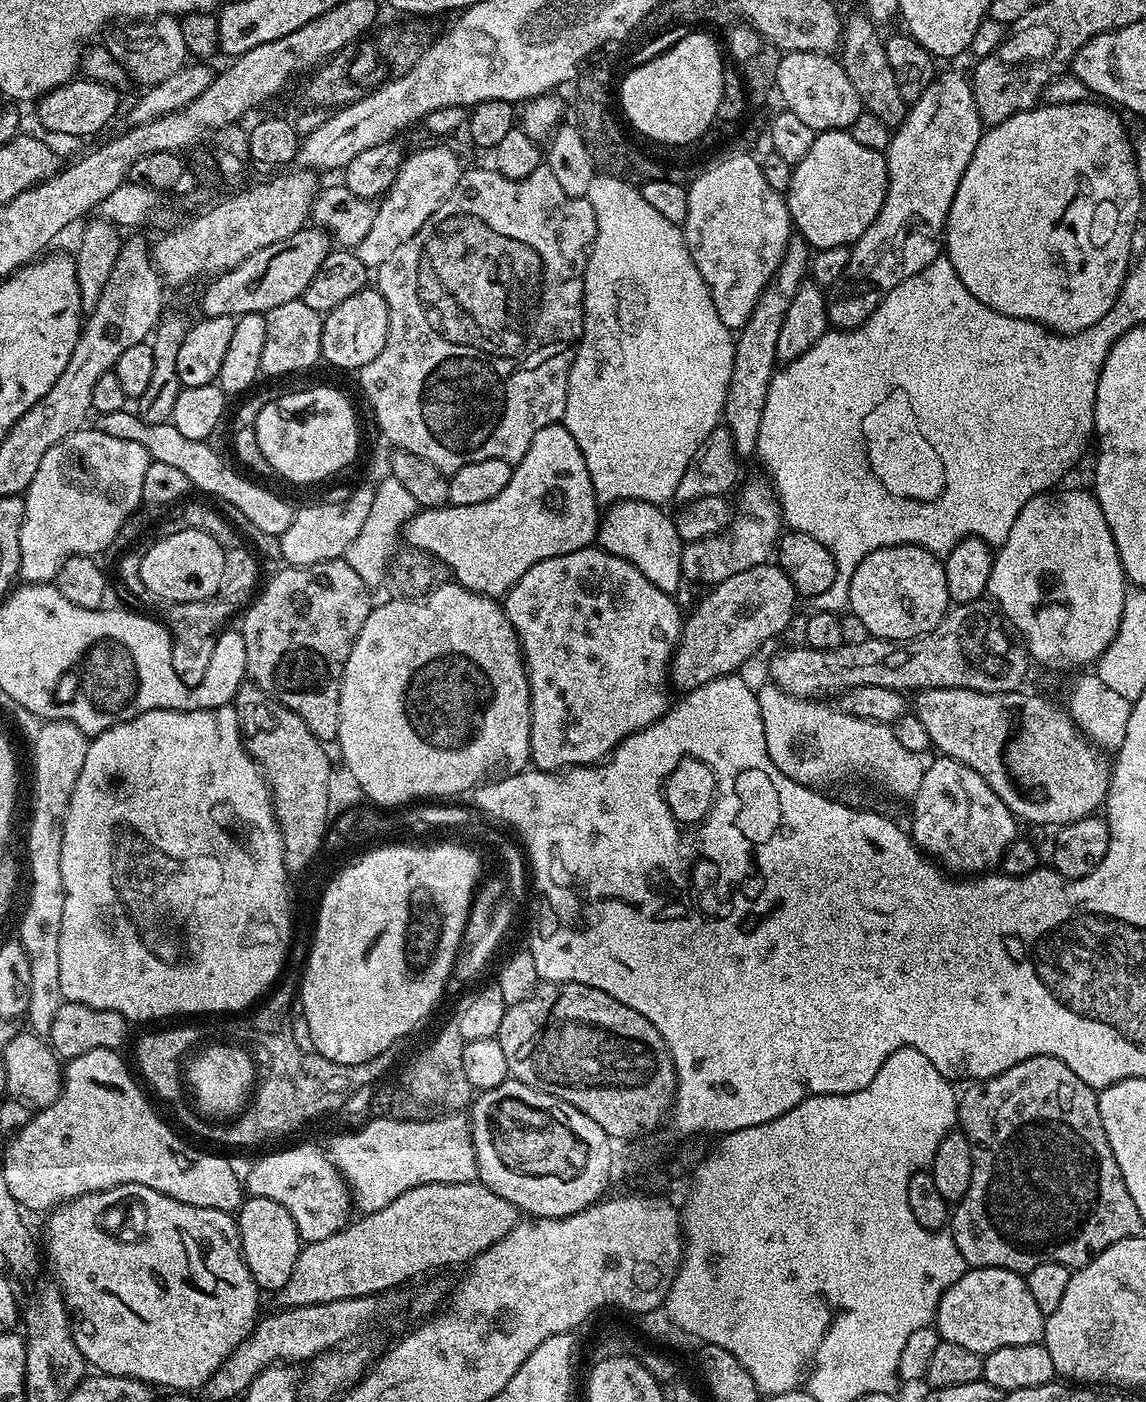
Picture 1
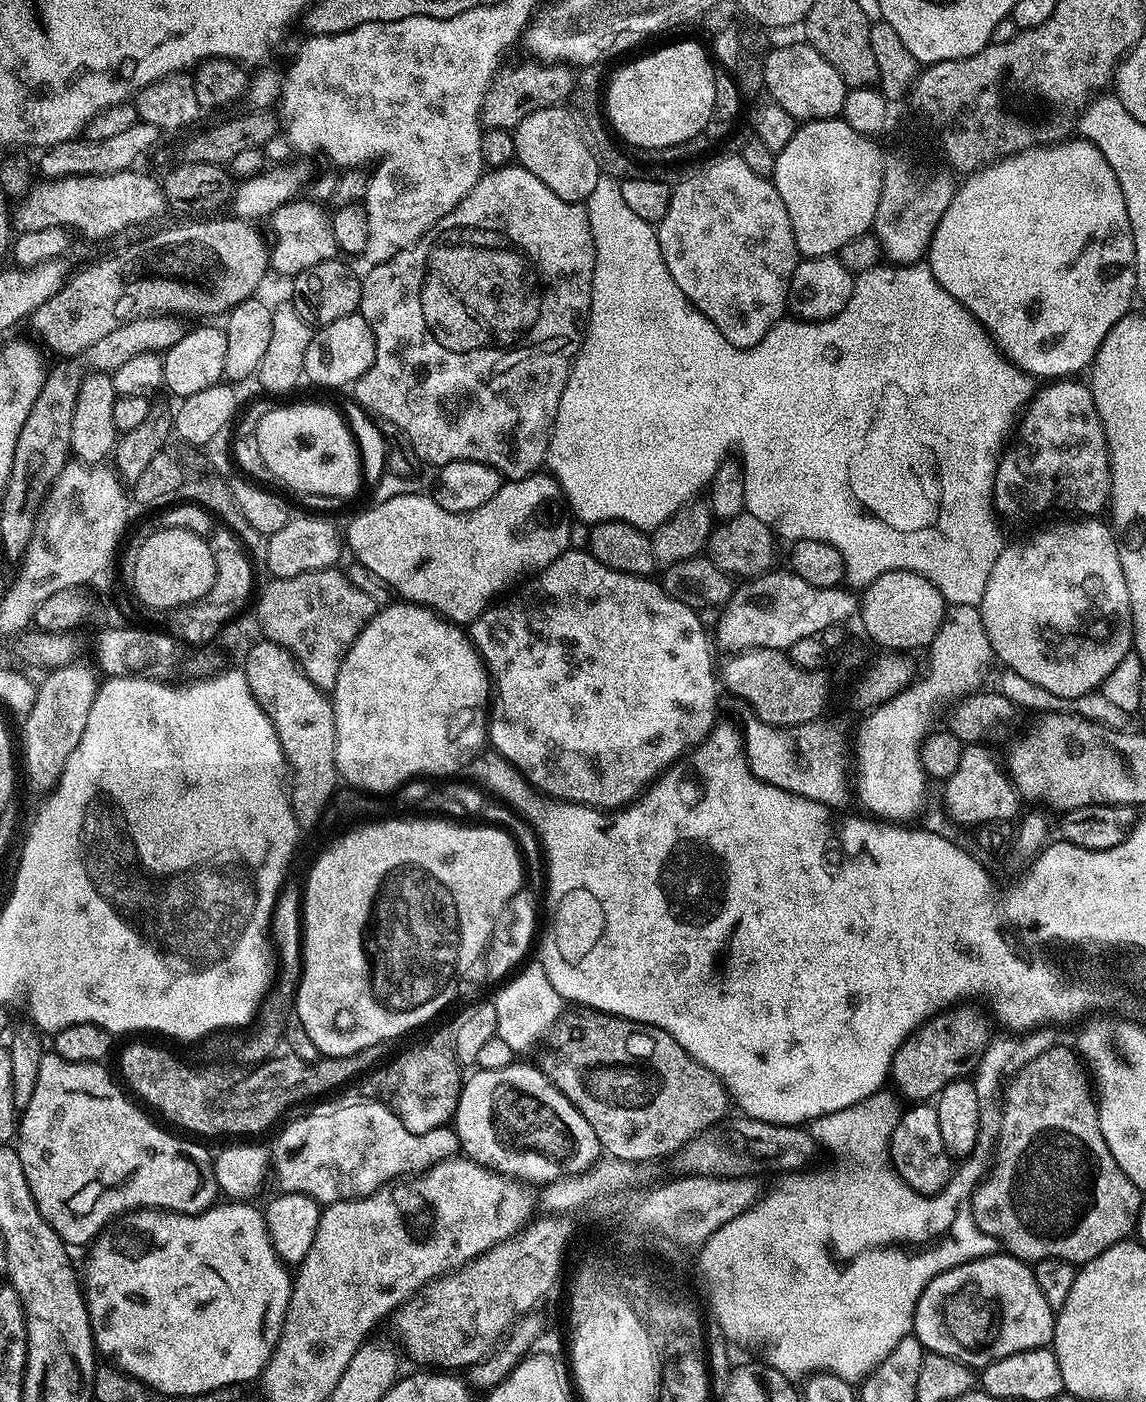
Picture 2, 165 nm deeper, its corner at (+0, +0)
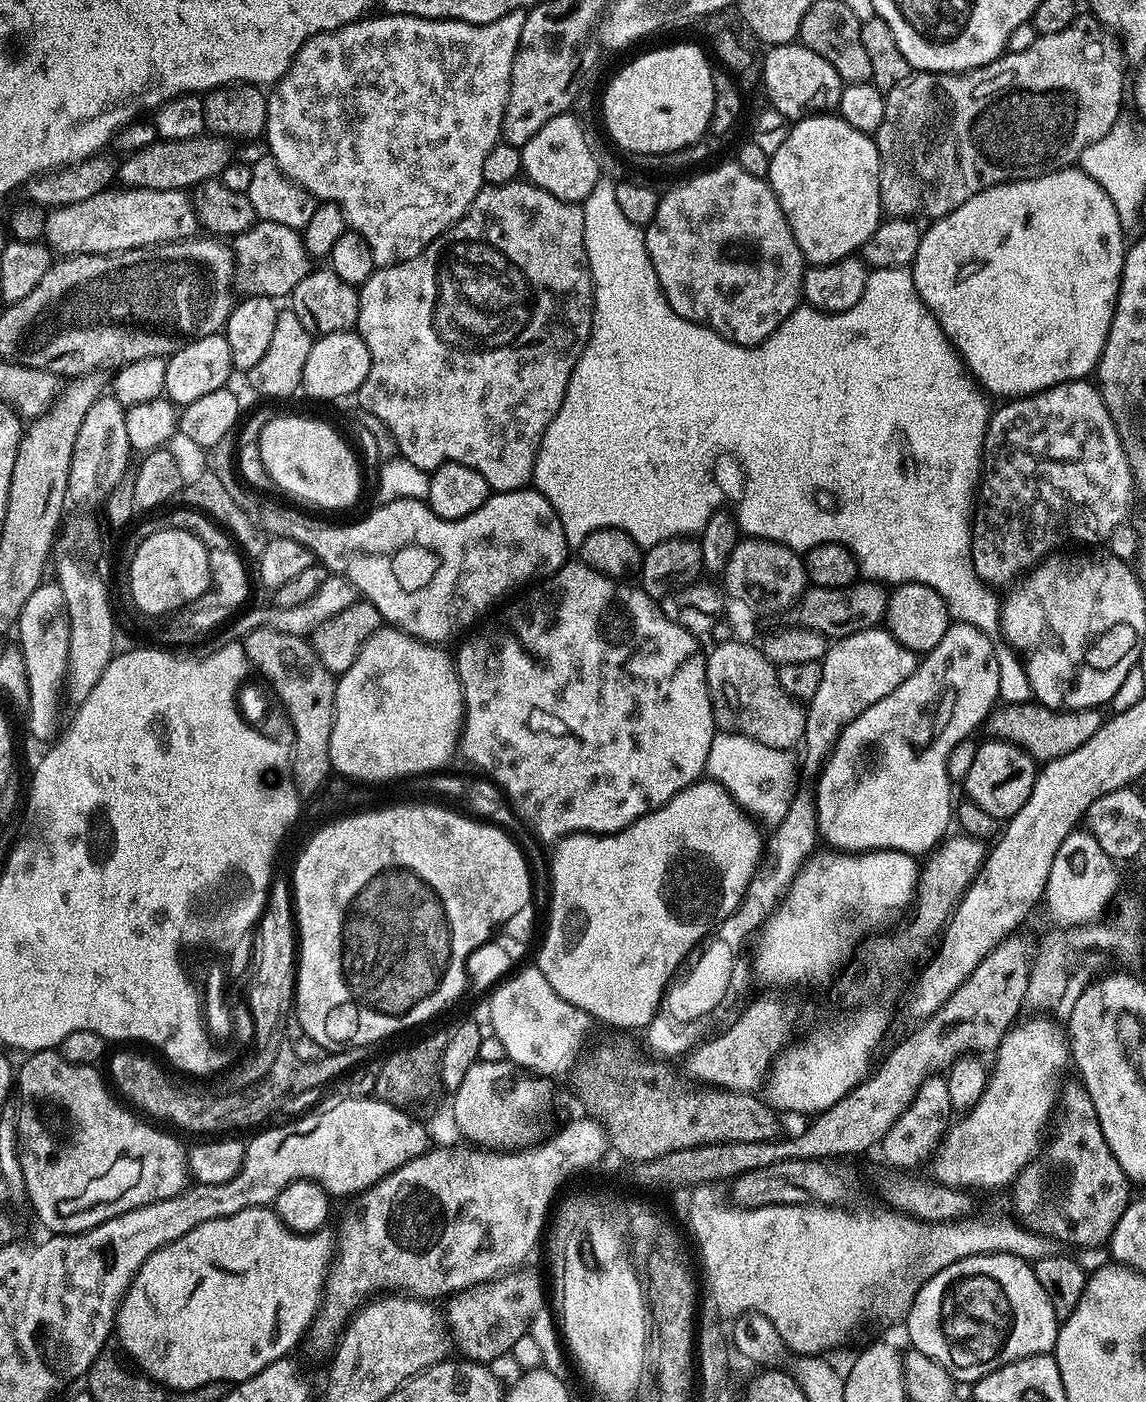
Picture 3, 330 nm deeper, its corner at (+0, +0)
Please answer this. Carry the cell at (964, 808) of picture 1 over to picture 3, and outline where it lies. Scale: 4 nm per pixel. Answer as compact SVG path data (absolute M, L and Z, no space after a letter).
M988 738L988 741L981 743L974 757L974 764L970 767L970 772L966 774L962 781L962 787L965 788L967 799L973 800L986 814L994 814L994 818L1001 822L1007 822L1012 819L1022 806L1026 806L1026 798L1030 798L1030 790L1034 790L1034 782L1038 771L1037 761L1032 759L1031 754L1020 748L1017 744L1012 744L1009 740L997 740Z

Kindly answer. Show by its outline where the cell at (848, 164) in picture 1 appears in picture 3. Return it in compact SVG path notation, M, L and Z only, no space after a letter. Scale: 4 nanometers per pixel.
M817 114L806 116L802 120L797 120L791 125L786 134L786 142L778 146L778 150L771 156L770 170L767 174L767 181L771 184L778 202L782 206L782 214L802 250L805 261L809 265L833 264L839 260L845 260L847 256L859 253L863 249L865 242L874 234L874 230L880 225L882 219L882 209L880 206L880 155L876 149L876 141L869 133L854 130L846 121L841 120L836 114Z

